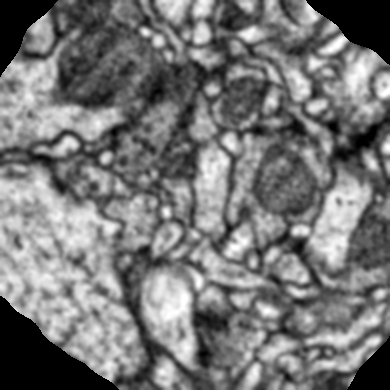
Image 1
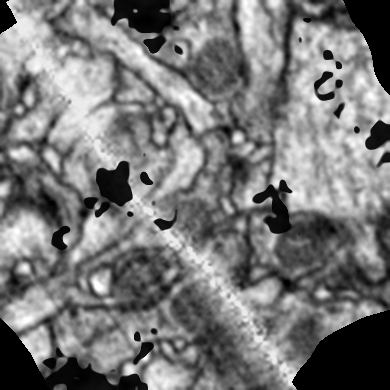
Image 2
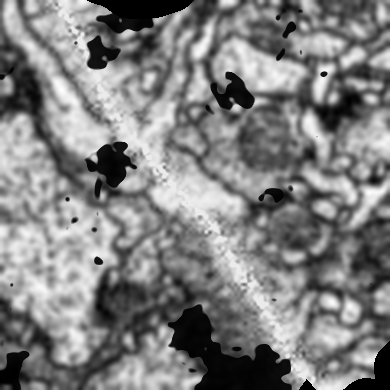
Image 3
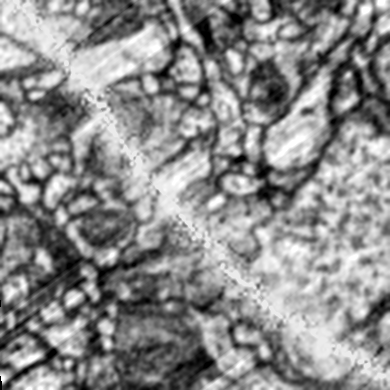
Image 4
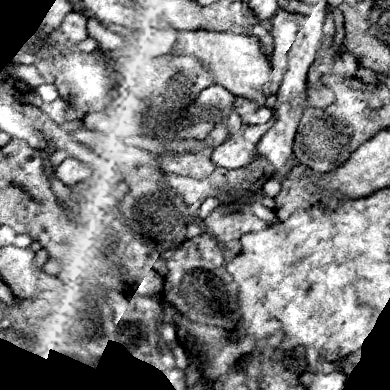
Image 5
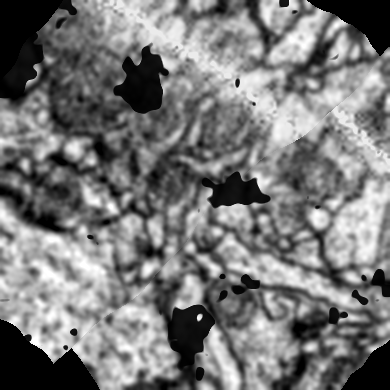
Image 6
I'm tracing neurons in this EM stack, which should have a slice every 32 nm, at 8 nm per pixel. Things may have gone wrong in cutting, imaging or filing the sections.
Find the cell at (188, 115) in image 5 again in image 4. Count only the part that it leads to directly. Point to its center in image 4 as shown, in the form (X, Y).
(151, 83)

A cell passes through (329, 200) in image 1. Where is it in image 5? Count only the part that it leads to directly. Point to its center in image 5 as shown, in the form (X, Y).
(237, 63)

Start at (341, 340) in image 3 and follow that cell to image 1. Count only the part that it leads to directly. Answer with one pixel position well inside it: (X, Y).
(171, 3)

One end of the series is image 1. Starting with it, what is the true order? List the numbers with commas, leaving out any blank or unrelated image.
1, 4, 3, 6, 2, 5

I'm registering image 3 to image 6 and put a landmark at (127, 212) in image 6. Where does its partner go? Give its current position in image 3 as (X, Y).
(155, 234)

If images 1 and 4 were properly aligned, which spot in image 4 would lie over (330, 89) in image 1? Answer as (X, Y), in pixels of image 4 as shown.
(37, 162)

